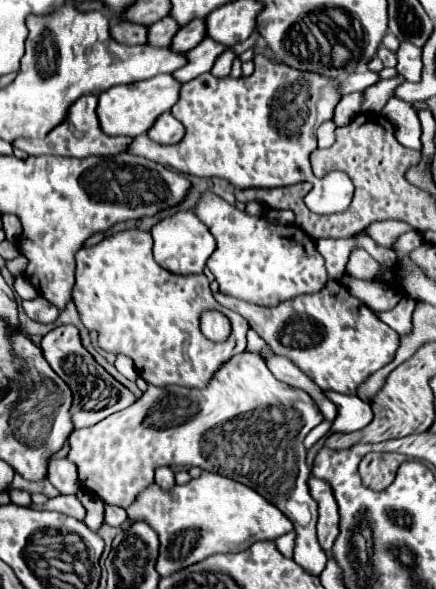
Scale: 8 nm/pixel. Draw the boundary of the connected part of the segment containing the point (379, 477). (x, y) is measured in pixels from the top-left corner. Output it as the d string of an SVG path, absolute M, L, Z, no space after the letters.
M367 454L359 462L359 476L365 488L369 490L385 490L397 472L397 466L407 460L403 454Z

